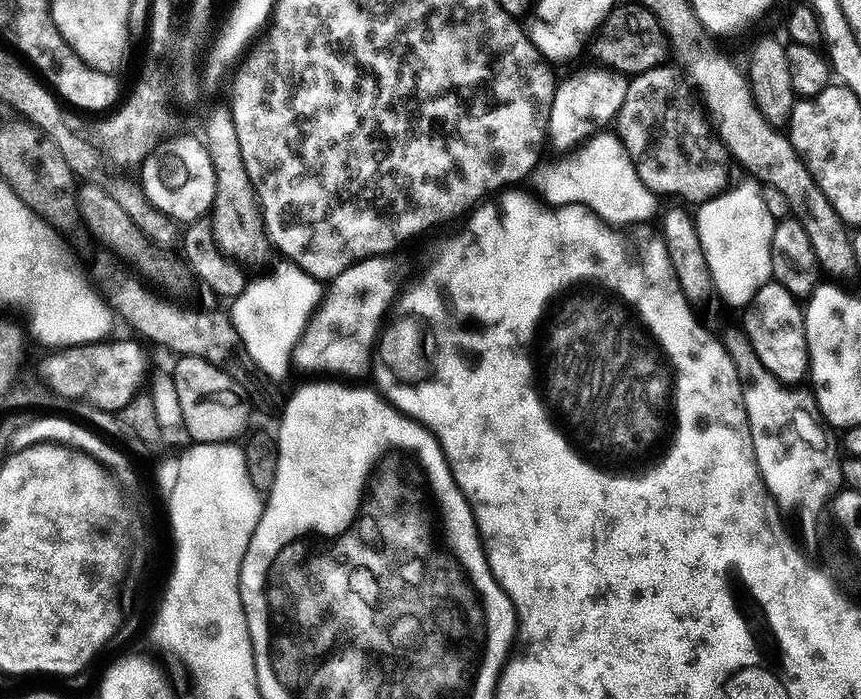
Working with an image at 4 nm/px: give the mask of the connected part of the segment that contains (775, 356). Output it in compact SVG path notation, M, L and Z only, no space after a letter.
M777 282L763 284L743 316L742 332L752 343L752 353L760 359L762 366L788 384L803 381L800 379L809 375L804 310L801 301L792 296L786 286Z

